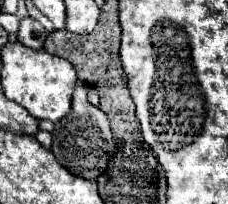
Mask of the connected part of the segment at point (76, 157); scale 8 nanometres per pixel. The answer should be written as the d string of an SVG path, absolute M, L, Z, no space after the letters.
M78 82L76 90L74 90L72 112L54 124L52 138L54 138L52 152L54 152L56 160L68 172L72 172L74 176L86 178L86 180L96 180L104 172L104 168L106 168L108 160L114 156L114 148L116 148L114 134L110 130L110 120L98 106L92 106L86 100L86 84L84 82Z

